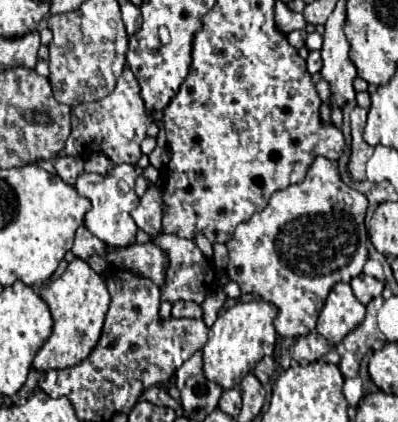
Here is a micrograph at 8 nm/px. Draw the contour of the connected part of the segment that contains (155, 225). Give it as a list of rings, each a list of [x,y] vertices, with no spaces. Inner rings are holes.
[[[149,188],[141,198],[139,206],[131,212],[139,230],[147,232],[151,240],[161,232],[161,204],[159,204],[159,188]]]

